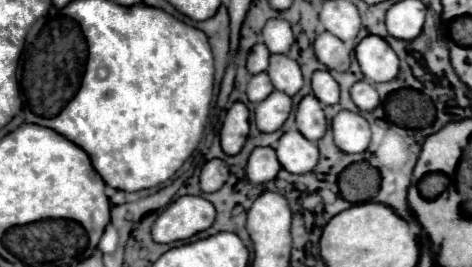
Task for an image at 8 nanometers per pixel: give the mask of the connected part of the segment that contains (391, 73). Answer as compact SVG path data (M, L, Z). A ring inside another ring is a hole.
M366 36L356 46L356 58L364 78L376 82L390 82L398 76L400 60L388 42L380 36Z

